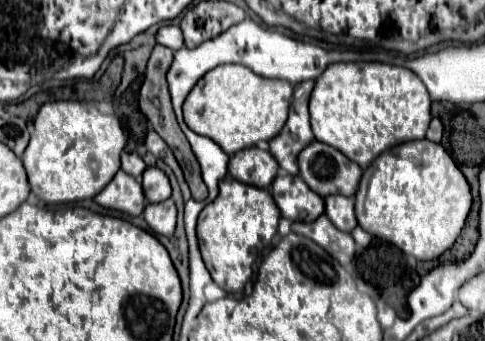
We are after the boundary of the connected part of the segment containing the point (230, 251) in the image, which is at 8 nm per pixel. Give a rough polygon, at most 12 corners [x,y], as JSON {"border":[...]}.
{"border":[[228,174],[196,224],[204,264],[238,292],[276,234],[268,190]]}

